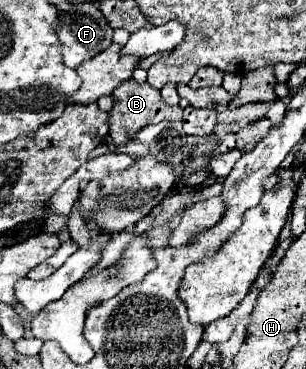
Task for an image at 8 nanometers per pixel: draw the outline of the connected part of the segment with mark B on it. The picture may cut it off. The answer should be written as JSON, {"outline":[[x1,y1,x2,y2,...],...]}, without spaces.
{"outline":[[135,80,123,82,115,92,115,106,109,112,109,124,111,124,111,138,115,142,115,146,123,146,129,138,133,138,133,134,137,134,137,130,141,130,141,126,147,124,157,124,163,120,181,120,183,116,183,108,181,106,169,106,165,102,161,102,161,94,159,90,151,88,147,82,145,84,137,84]]}

